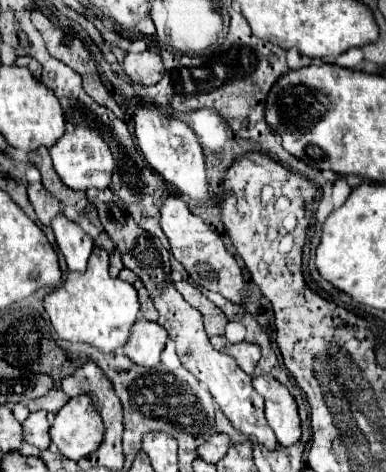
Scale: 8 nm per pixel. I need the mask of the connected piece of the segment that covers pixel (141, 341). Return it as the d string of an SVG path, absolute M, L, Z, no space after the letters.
M136 319L130 329L130 339L124 345L124 353L138 365L154 367L160 363L160 353L168 341L168 333L154 321Z

